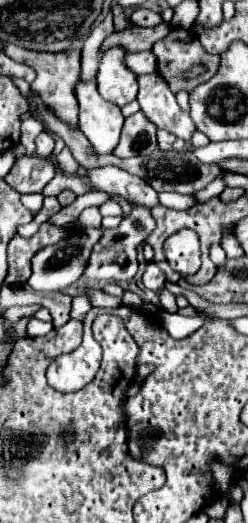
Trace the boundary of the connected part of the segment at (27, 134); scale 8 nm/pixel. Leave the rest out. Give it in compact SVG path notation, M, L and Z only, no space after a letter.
M35 118L23 120L23 124L21 124L21 144L25 146L27 156L33 156L33 154L35 154L35 138L37 138L37 134L41 134L41 132L43 132L41 122L37 122Z

